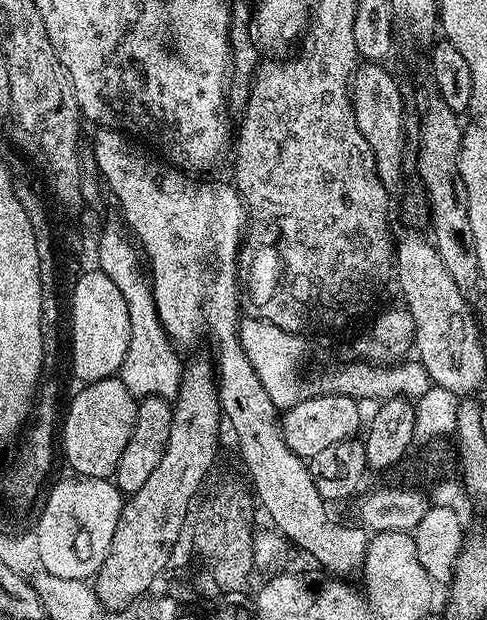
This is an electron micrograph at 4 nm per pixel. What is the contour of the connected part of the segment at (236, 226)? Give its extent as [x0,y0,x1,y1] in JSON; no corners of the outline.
[92,127,369,579]

